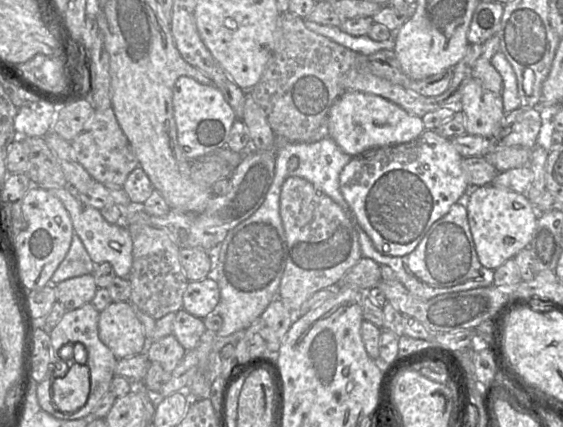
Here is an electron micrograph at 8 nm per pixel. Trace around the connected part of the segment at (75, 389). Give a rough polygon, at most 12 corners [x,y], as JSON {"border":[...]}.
{"border":[[72,364],[53,378],[52,400],[59,411],[86,404],[91,374]]}

